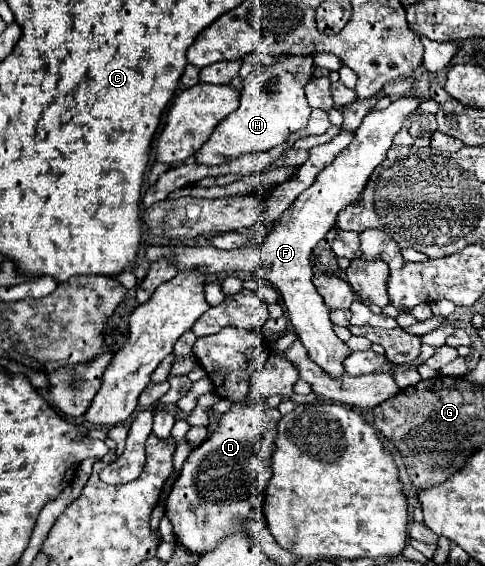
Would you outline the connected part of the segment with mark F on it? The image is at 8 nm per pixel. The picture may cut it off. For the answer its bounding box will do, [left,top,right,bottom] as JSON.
[146,98,418,376]

